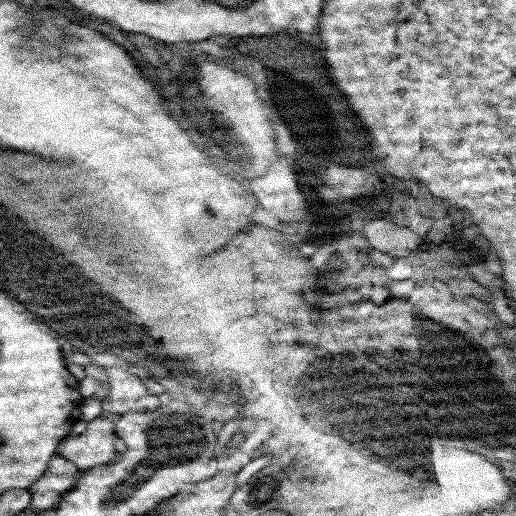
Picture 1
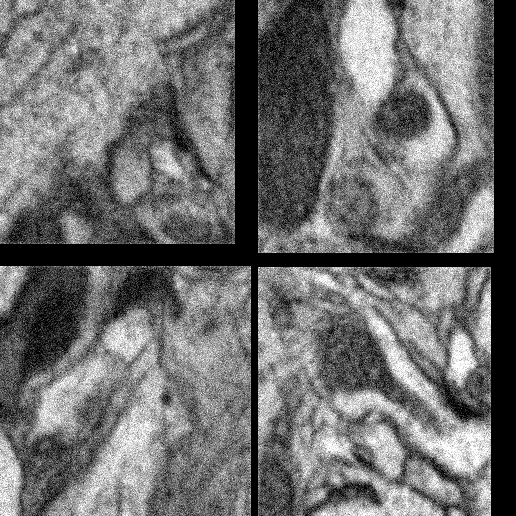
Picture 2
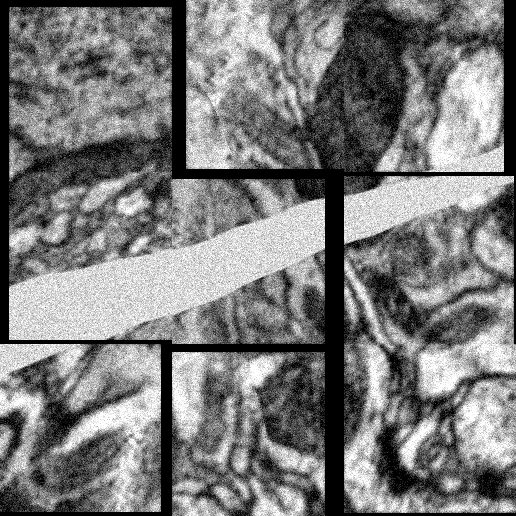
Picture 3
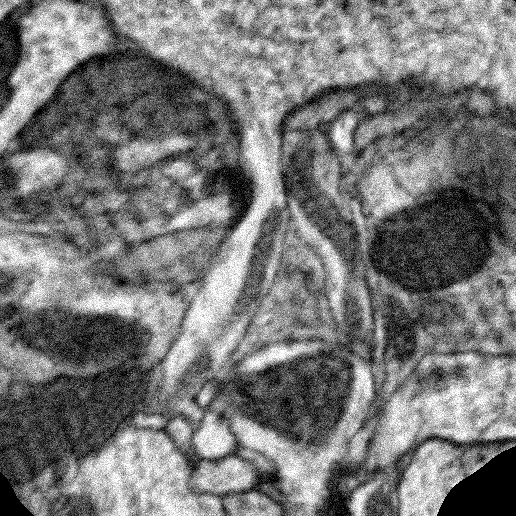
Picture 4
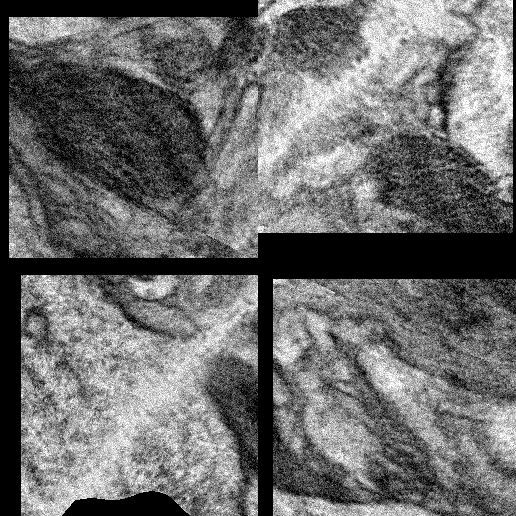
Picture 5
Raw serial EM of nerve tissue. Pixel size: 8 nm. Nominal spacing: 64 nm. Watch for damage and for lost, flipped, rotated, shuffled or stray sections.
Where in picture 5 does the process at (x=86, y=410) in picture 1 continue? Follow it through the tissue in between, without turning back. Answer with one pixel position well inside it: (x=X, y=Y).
(x=428, y=76)

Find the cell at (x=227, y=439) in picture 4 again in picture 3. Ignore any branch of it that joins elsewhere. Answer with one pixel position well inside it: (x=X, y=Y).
(x=270, y=515)

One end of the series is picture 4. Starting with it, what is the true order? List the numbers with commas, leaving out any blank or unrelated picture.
4, 3, 5, 2, 1

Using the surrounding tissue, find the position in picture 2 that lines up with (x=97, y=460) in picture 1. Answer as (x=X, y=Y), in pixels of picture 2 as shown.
(x=396, y=438)

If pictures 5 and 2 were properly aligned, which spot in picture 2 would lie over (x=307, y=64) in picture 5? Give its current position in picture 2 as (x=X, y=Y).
(x=319, y=341)

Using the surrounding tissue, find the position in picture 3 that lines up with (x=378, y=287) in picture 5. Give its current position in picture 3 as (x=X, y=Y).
(x=118, y=396)

